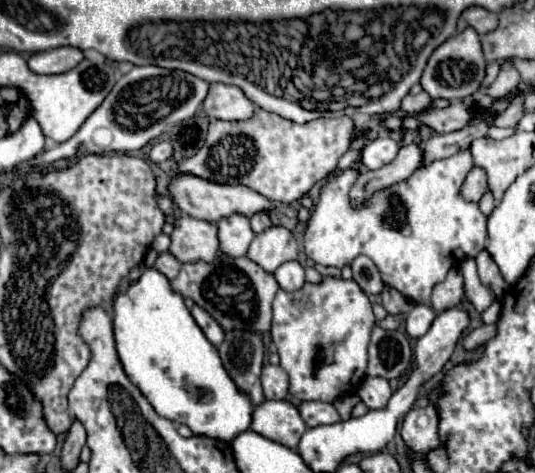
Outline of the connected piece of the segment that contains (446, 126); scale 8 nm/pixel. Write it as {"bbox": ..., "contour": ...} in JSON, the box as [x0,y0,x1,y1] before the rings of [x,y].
{"bbox":[418,101,472,133],"contour":[[[452,101],[450,107],[446,109],[428,109],[418,115],[418,119],[432,127],[436,133],[452,133],[458,129],[464,129],[472,121],[472,111],[464,107],[462,101]]]}

